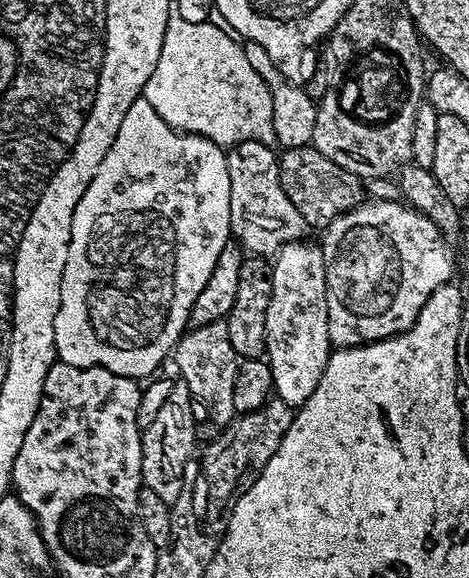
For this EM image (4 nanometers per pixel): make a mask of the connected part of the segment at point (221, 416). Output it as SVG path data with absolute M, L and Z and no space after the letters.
M215 320L206 326L189 327L174 349L174 361L180 371L179 379L190 390L193 400L202 402L209 411L209 419L221 426L236 419L234 408L234 380L241 361L234 346L230 346L228 325L224 320Z

